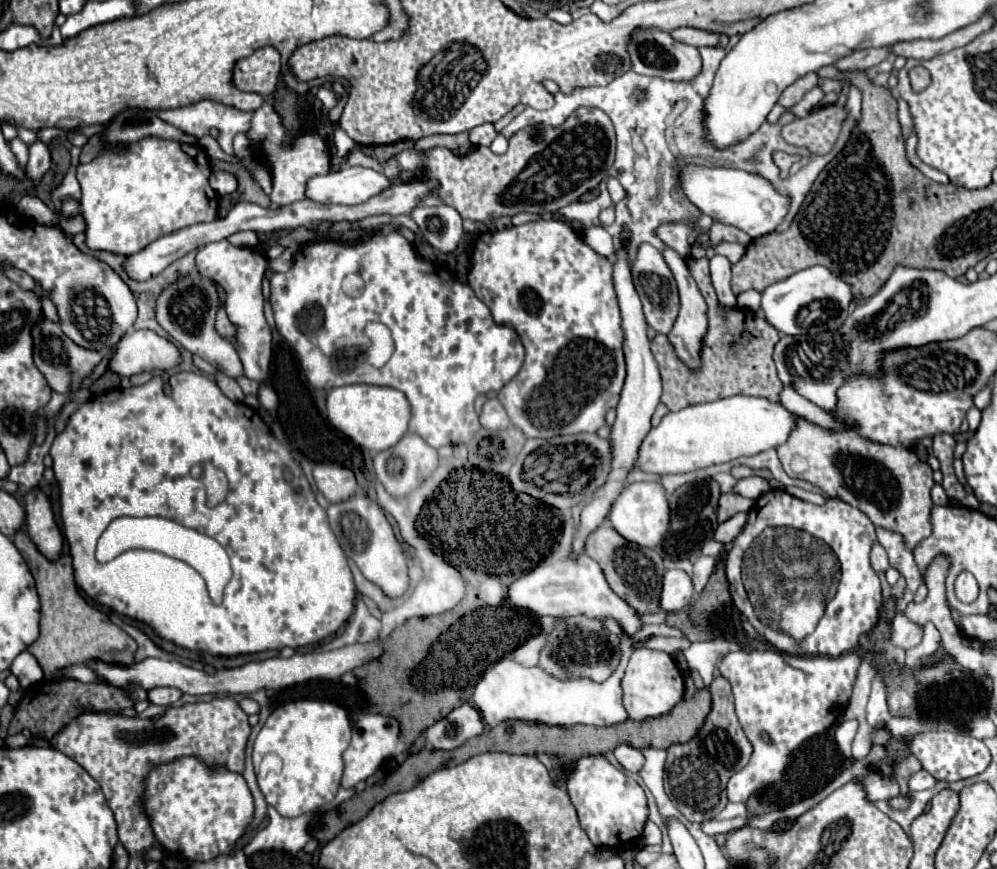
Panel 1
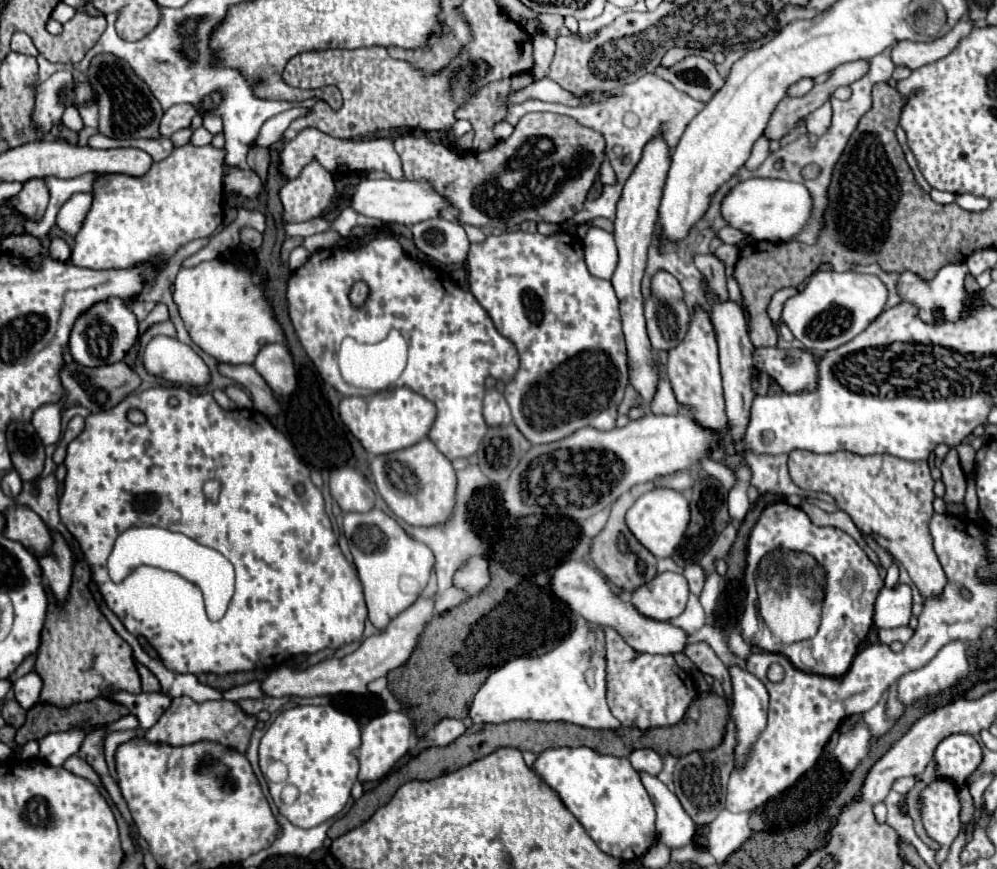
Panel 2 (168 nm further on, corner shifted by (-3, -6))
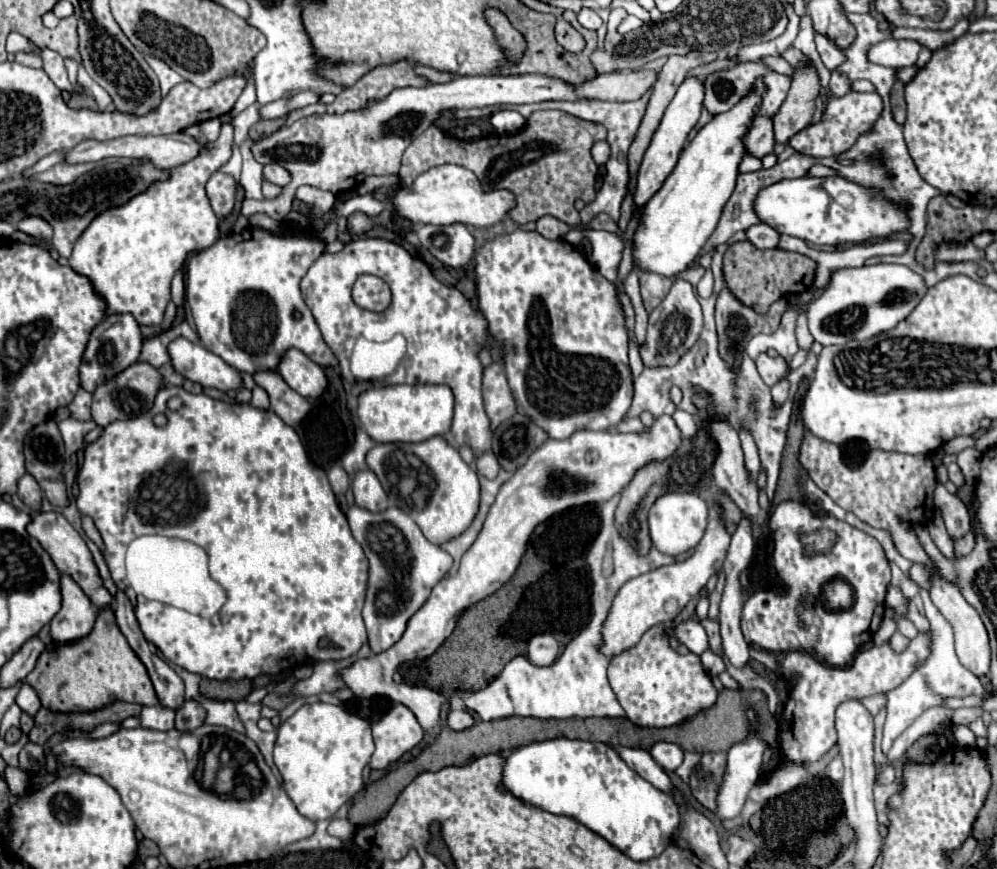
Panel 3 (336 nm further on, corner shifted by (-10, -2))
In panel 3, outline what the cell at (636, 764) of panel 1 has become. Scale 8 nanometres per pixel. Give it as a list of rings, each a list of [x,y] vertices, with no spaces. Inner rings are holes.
[[[660,741],[650,749],[650,755],[654,757],[654,761],[664,767],[666,771],[676,771],[680,767],[680,763],[684,761],[684,751],[680,745],[676,743],[666,743]]]

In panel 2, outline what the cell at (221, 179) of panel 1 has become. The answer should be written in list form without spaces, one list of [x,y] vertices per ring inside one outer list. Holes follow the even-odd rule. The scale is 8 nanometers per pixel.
[[[223,165],[223,187],[225,193],[239,193],[245,197],[255,197],[261,191],[261,181],[255,171],[237,169],[233,165]]]

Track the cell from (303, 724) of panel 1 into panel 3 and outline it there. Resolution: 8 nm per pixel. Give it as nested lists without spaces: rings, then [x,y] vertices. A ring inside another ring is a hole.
[[[304,705],[278,729],[274,763],[284,779],[286,793],[298,811],[314,821],[330,819],[346,801],[362,791],[362,771],[374,753],[370,723],[344,711],[340,705]]]

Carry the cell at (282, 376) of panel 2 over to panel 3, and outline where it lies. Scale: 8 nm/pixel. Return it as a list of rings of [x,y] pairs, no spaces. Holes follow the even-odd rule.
[[[290,349],[278,365],[278,373],[302,397],[316,399],[328,389],[328,379],[318,363],[308,359],[302,351]]]

